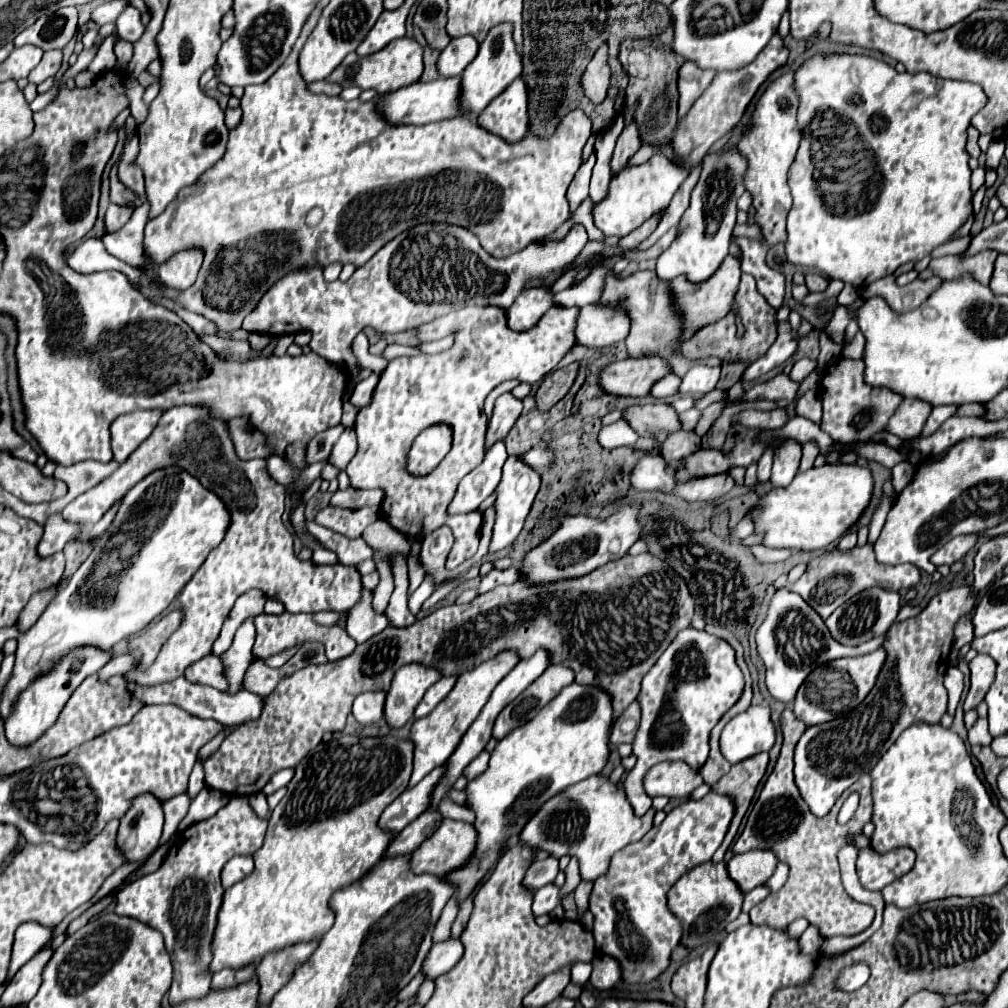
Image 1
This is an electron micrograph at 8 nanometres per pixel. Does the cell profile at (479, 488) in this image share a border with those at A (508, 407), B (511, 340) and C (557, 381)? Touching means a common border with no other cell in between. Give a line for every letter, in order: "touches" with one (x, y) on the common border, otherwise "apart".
A: touches (494, 444)
B: touches (456, 489)
C: apart

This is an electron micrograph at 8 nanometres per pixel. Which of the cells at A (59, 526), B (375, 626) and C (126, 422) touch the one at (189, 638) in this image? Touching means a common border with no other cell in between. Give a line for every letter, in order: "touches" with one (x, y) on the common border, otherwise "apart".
A: touches (71, 522)
B: touches (357, 601)
C: touches (143, 440)

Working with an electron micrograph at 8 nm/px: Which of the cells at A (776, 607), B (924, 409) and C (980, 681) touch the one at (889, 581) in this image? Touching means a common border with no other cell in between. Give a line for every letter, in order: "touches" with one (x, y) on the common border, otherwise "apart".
A: touches (806, 602)
B: apart
C: apart

